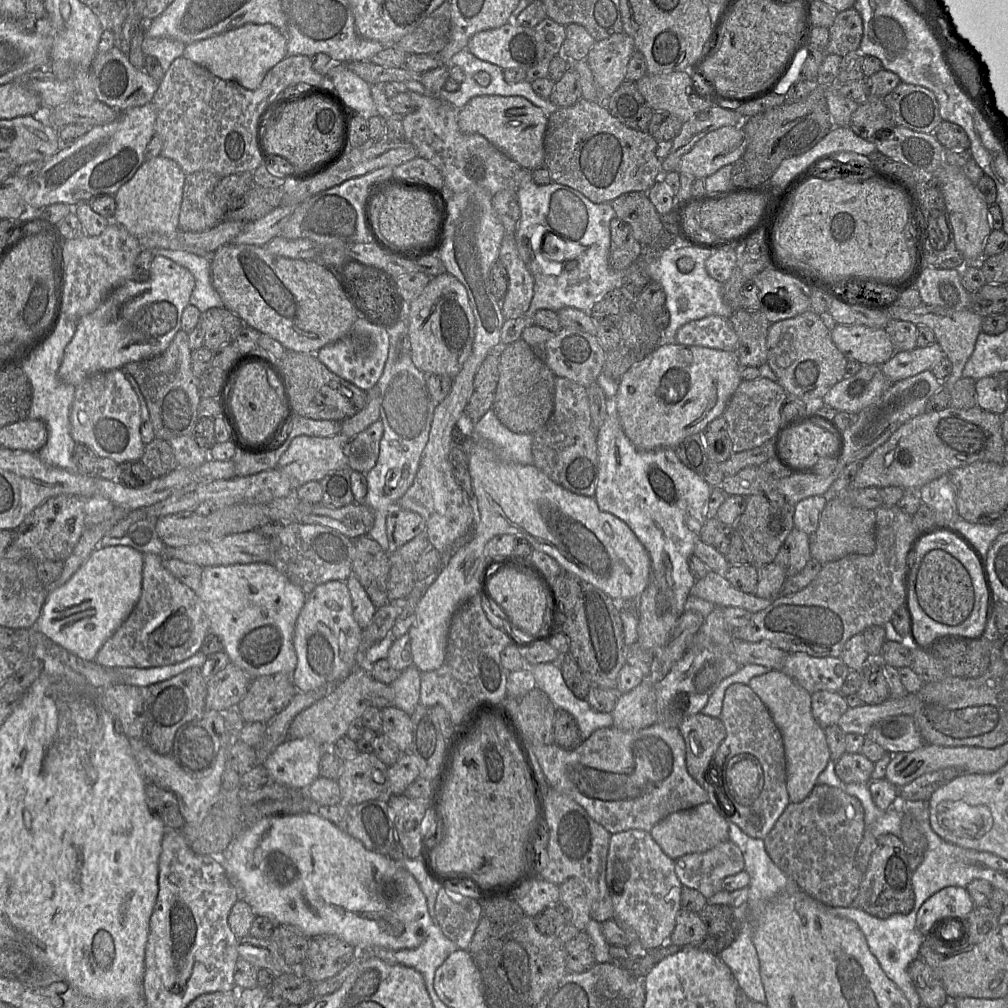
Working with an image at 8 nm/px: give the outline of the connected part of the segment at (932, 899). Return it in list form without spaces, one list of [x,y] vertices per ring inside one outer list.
[[[949,886],[941,889],[932,896],[930,896],[920,907],[916,916],[916,929],[923,935],[928,935],[932,931],[936,934],[938,940],[946,946],[954,946],[955,944],[948,945],[945,940],[945,933],[950,930],[952,926],[959,925],[959,922],[965,922],[967,916],[975,907],[966,888],[958,886]]]

